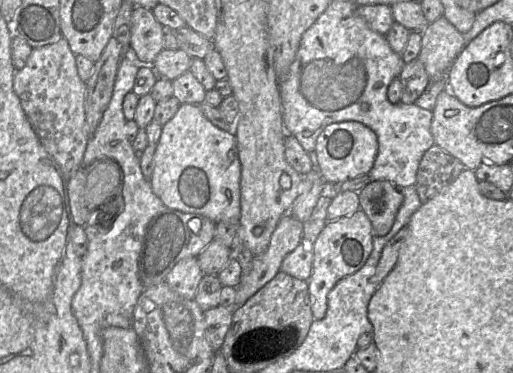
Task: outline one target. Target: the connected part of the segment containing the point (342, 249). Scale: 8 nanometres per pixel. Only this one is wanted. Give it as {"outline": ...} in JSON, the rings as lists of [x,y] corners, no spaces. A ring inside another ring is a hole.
{"outline":[[[361,209],[352,215],[326,223],[312,245],[313,271],[308,280],[310,305],[315,320],[325,317],[328,308],[328,294],[346,276],[359,271],[366,263],[373,249],[372,224]]]}

